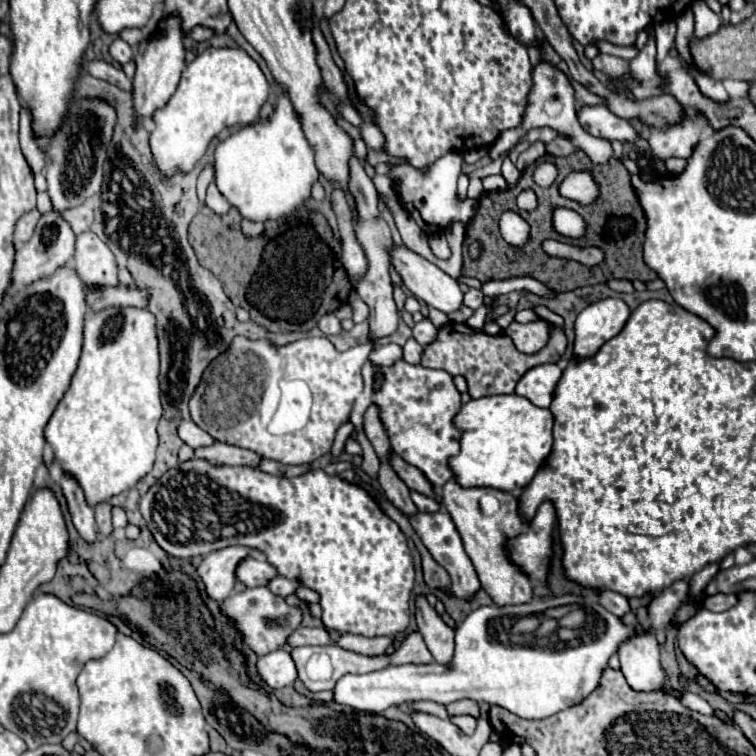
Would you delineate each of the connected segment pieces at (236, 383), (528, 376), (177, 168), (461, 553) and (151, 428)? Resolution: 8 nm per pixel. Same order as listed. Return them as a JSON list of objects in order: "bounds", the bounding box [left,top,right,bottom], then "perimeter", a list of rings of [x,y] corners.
[{"bounds":[188,336,370,464],"perimeter":[[[234,336],[230,348],[214,358],[204,370],[202,380],[188,402],[190,416],[196,426],[218,442],[252,450],[262,458],[282,464],[312,464],[330,452],[338,428],[350,420],[352,404],[364,388],[360,370],[370,352],[370,342],[340,352],[326,336],[308,336],[286,346],[274,346],[266,338],[252,340]]]},{"bounds":[516,364,562,408],"perimeter":[[[540,364],[536,368],[530,368],[516,384],[516,394],[528,398],[534,406],[548,408],[560,376],[562,370],[556,364]]]},{"bounds":[150,48,270,178],"perimeter":[[[208,48],[198,54],[182,72],[182,80],[168,104],[154,112],[150,150],[158,172],[164,178],[188,174],[206,154],[208,144],[230,126],[246,126],[258,120],[260,106],[270,94],[260,66],[240,48]]]},{"bounds":[408,510,480,600],"perimeter":[[[438,510],[434,514],[412,514],[408,518],[408,522],[412,524],[414,532],[422,538],[424,546],[430,550],[430,554],[434,556],[434,560],[450,574],[450,580],[452,580],[452,592],[456,598],[462,598],[462,600],[474,600],[478,590],[480,590],[480,580],[478,580],[478,574],[474,570],[474,564],[470,560],[470,556],[466,554],[464,546],[462,546],[462,538],[450,518],[450,514],[446,510]]]},{"bounds":[44,306,162,506],"perimeter":[[[108,306],[86,318],[78,370],[72,376],[68,392],[44,428],[44,440],[52,446],[54,462],[62,468],[62,472],[80,484],[88,506],[106,502],[112,496],[132,488],[152,470],[158,446],[156,424],[162,418],[158,366],[160,360],[154,316],[148,310]]]}]

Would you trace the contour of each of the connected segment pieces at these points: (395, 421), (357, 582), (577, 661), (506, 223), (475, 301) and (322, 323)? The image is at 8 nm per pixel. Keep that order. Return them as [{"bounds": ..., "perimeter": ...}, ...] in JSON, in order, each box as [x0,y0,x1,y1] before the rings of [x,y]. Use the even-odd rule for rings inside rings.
[{"bounds":[370,360,460,488],"perimeter":[[[398,360],[390,368],[382,368],[382,372],[386,374],[386,382],[382,390],[372,392],[370,400],[378,402],[382,410],[382,422],[390,434],[394,452],[412,466],[418,466],[434,486],[442,488],[452,478],[448,458],[458,454],[460,442],[460,434],[450,422],[460,410],[460,392],[452,376],[444,370],[412,366],[404,360]]]},{"bounds":[140,458,414,638],"perimeter":[[[192,458],[188,462],[182,462],[178,468],[168,470],[142,496],[140,512],[142,512],[144,520],[148,522],[148,530],[152,532],[158,546],[176,558],[198,558],[198,556],[206,556],[206,554],[220,550],[220,548],[226,548],[226,546],[246,546],[246,548],[254,548],[254,550],[262,552],[266,556],[266,560],[280,572],[280,576],[296,578],[300,582],[300,586],[318,592],[320,606],[322,606],[322,622],[328,630],[336,630],[340,634],[360,634],[360,636],[368,636],[368,638],[394,636],[394,634],[404,632],[410,622],[410,596],[412,596],[412,588],[414,588],[414,562],[412,554],[408,554],[406,536],[398,528],[398,524],[380,510],[376,500],[364,488],[350,484],[350,482],[342,480],[340,476],[330,476],[324,470],[310,470],[310,472],[296,476],[296,478],[278,478],[278,476],[248,468],[248,466],[214,466],[210,462],[202,462],[198,458]]]},{"bounds":[334,594,638,720],"perimeter":[[[564,594],[564,596],[554,596],[554,598],[546,598],[546,600],[534,600],[530,604],[522,604],[522,606],[506,606],[501,608],[495,604],[482,606],[474,612],[470,612],[466,616],[466,620],[456,628],[456,652],[454,658],[448,666],[440,666],[438,662],[420,666],[420,664],[402,664],[402,666],[388,666],[370,674],[346,674],[342,676],[336,686],[334,686],[334,702],[342,704],[342,706],[350,706],[354,710],[360,712],[370,712],[370,714],[380,714],[382,710],[390,708],[390,706],[398,706],[404,702],[416,702],[416,700],[434,700],[440,704],[450,704],[462,698],[470,698],[476,702],[488,702],[488,704],[496,704],[502,706],[510,712],[514,712],[520,718],[530,718],[530,720],[540,720],[540,718],[548,718],[556,712],[562,712],[570,706],[580,704],[600,682],[600,676],[608,664],[608,658],[622,646],[626,644],[630,638],[636,636],[636,626],[638,624],[624,624],[622,618],[614,616],[612,612],[608,612],[600,602],[596,594],[586,594],[586,596],[574,596],[574,594]],[[562,604],[580,604],[584,608],[590,608],[598,618],[600,618],[600,636],[596,636],[590,642],[578,642],[576,646],[566,646],[560,650],[550,650],[550,648],[540,648],[540,646],[520,646],[520,644],[502,644],[500,640],[490,636],[492,630],[492,620],[501,616],[532,616],[538,612],[544,612],[546,608],[554,608],[554,606],[562,606]]]},{"bounds":[500,212,528,244],"perimeter":[[[504,212],[502,214],[502,218],[500,218],[500,234],[502,234],[502,238],[506,242],[520,244],[520,242],[524,242],[526,232],[528,232],[528,226],[518,214],[514,214],[514,212]]]},{"bounds":[464,288,484,310],"perimeter":[[[470,288],[470,290],[464,294],[464,306],[476,310],[476,308],[480,308],[482,304],[484,304],[484,294],[482,294],[480,290]]]},{"bounds":[318,313,342,336],"perimeter":[[[334,313],[324,315],[319,320],[318,327],[327,336],[338,335],[342,331],[340,321]]]}]

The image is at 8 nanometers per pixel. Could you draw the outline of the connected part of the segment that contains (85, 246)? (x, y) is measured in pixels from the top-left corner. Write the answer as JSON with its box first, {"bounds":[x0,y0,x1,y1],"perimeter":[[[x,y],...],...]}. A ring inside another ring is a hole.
{"bounds":[74,232,118,288],"perimeter":[[[82,232],[76,238],[74,268],[86,288],[118,286],[118,264],[108,248],[94,232]]]}

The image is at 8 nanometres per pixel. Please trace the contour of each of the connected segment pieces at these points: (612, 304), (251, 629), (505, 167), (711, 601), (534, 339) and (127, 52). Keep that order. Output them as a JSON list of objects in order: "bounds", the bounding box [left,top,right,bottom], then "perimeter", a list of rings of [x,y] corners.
[{"bounds":[574,298,630,358],"perimeter":[[[604,298],[586,306],[576,318],[574,356],[588,358],[598,348],[614,338],[626,324],[630,308],[620,298]]]},{"bounds":[220,586,302,656],"perimeter":[[[266,586],[246,588],[244,592],[230,594],[220,604],[220,612],[236,626],[238,634],[242,636],[242,642],[248,644],[254,650],[256,656],[278,650],[282,644],[286,644],[286,634],[290,634],[290,630],[296,630],[302,622],[300,608],[288,606],[284,602],[284,598],[278,598],[276,594],[270,594],[270,590],[266,590]]]},{"bounds":[502,156,520,188],"perimeter":[[[506,156],[504,162],[502,162],[502,176],[504,176],[504,180],[508,182],[508,188],[512,188],[512,186],[518,182],[518,178],[520,178],[520,172],[516,170],[516,166],[510,162],[508,156]]]},{"bounds":[704,594,738,612],"perimeter":[[[718,594],[714,598],[706,598],[704,606],[708,610],[714,610],[714,612],[722,612],[722,610],[728,610],[730,606],[734,606],[738,602],[738,596],[736,594]]]},{"bounds":[506,320,550,354],"perimeter":[[[536,320],[530,324],[510,324],[506,328],[506,336],[510,336],[516,348],[524,354],[536,354],[542,350],[550,336],[550,324],[546,320]]]},{"bounds":[110,38,134,64],"perimeter":[[[116,38],[116,40],[110,44],[110,56],[112,56],[116,62],[120,62],[120,64],[126,64],[126,62],[130,62],[130,60],[134,58],[132,48],[130,48],[122,38]]]}]

